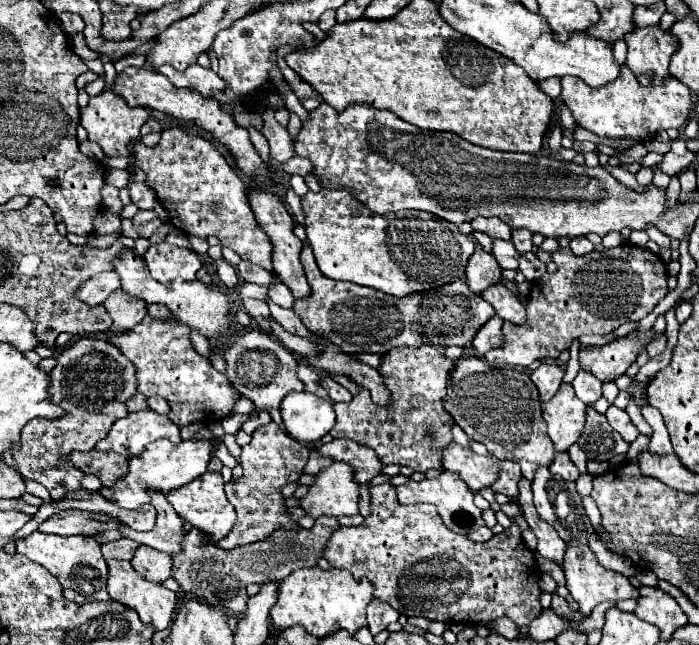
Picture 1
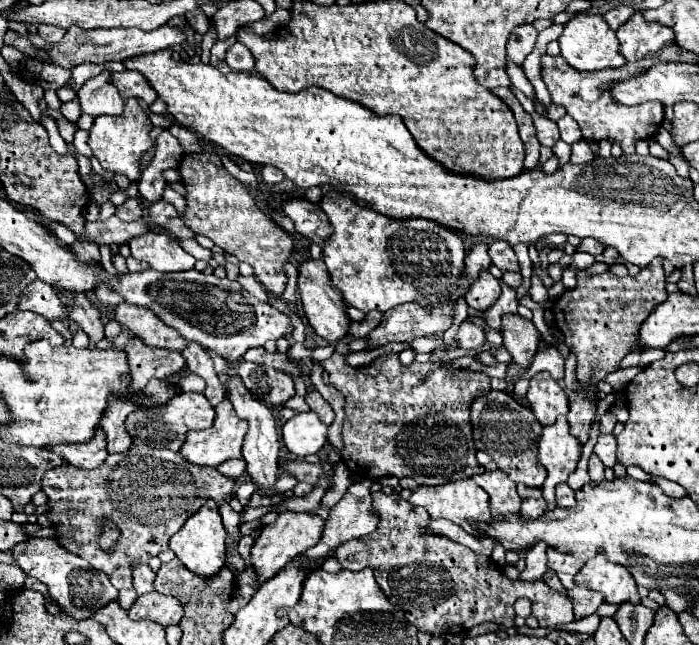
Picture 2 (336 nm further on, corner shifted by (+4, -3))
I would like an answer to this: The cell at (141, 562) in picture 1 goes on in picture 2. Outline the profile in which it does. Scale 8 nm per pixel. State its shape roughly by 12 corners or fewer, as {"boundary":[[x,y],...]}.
{"boundary":[[161,593],[133,603],[129,617],[151,619],[167,627],[179,623],[183,605]]}

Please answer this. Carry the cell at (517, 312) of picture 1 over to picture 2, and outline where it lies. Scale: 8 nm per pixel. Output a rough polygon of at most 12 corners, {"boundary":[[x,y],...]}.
{"boundary":[[503,315],[503,345],[529,365],[539,331],[521,315]]}

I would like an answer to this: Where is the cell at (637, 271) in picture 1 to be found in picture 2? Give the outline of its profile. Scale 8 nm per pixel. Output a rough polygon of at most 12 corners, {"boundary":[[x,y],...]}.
{"boundary":[[665,271],[589,275],[553,301],[579,383],[599,383],[667,299]]}

